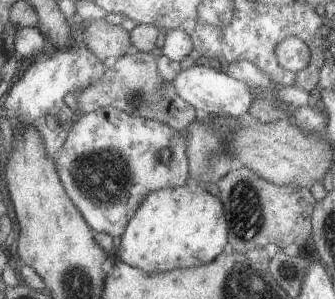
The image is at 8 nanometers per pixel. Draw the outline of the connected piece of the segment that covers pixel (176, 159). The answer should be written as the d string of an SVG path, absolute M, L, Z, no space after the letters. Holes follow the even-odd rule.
M110 106L92 114L82 114L72 128L68 142L56 156L56 164L68 194L96 232L122 238L148 194L190 184L188 140L172 126L144 116L132 116ZM164 148L172 150L172 160L168 164L160 160Z

